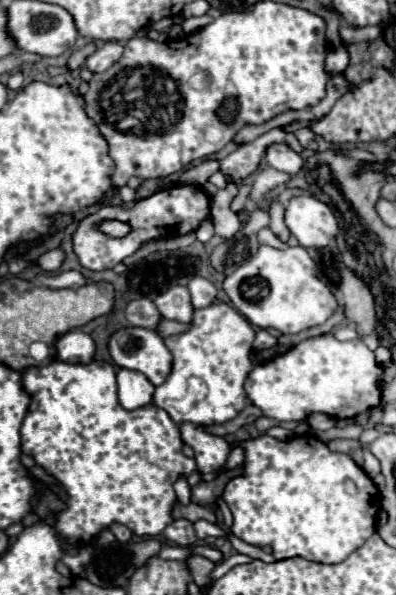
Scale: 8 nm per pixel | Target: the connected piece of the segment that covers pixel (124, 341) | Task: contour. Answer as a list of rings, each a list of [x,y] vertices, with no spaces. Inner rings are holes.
[[[121,328],[111,334],[109,354],[117,366],[145,374],[153,386],[163,384],[171,372],[171,352],[147,328]]]

